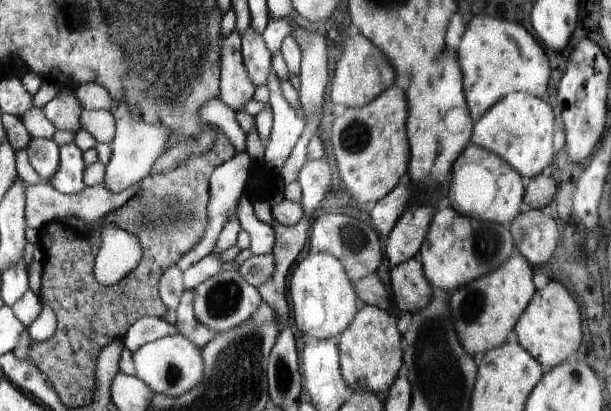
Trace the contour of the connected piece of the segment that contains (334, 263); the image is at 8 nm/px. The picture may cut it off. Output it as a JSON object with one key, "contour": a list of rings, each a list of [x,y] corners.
{"contour":[[[312,250],[295,268],[289,283],[296,327],[311,340],[333,340],[341,336],[358,313],[359,300],[341,262],[330,253]]]}

